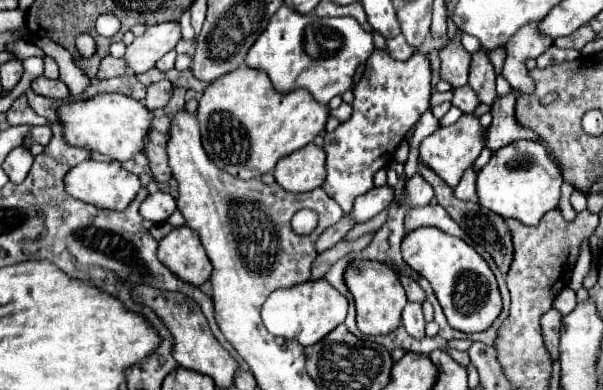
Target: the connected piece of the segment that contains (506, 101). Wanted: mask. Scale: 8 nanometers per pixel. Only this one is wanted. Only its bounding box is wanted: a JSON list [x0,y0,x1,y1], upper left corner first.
[487,94,543,150]

